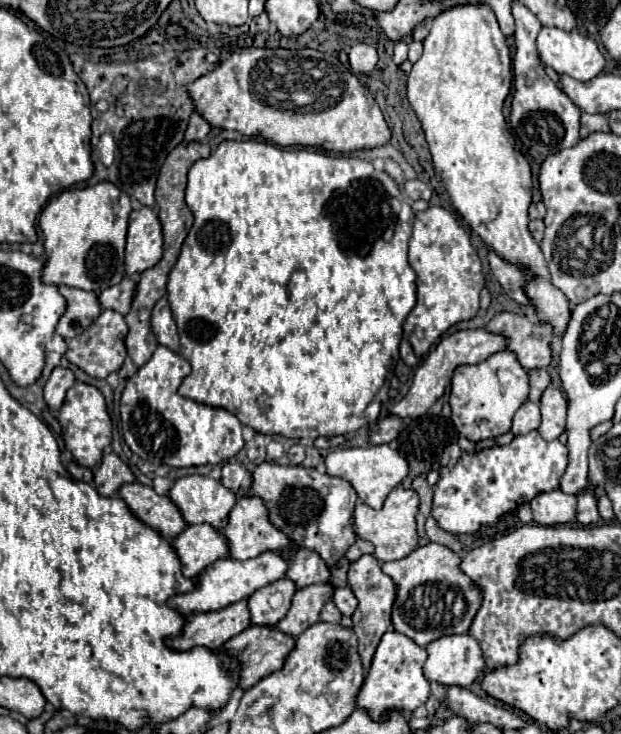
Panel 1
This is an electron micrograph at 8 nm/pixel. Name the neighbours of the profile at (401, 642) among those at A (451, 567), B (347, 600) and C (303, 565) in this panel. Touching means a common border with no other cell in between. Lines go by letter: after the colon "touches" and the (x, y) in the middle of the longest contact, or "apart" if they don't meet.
A: touches (408, 637)
B: apart
C: apart

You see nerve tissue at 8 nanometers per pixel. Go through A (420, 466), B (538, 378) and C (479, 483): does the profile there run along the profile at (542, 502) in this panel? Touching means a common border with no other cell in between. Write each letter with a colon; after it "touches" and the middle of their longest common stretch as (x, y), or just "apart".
A: apart
B: apart
C: touches (543, 491)

